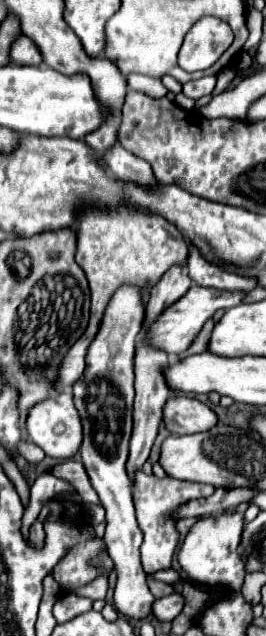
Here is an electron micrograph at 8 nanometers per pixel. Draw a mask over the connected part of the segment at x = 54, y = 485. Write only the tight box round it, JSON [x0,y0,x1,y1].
[24,474,76,526]

